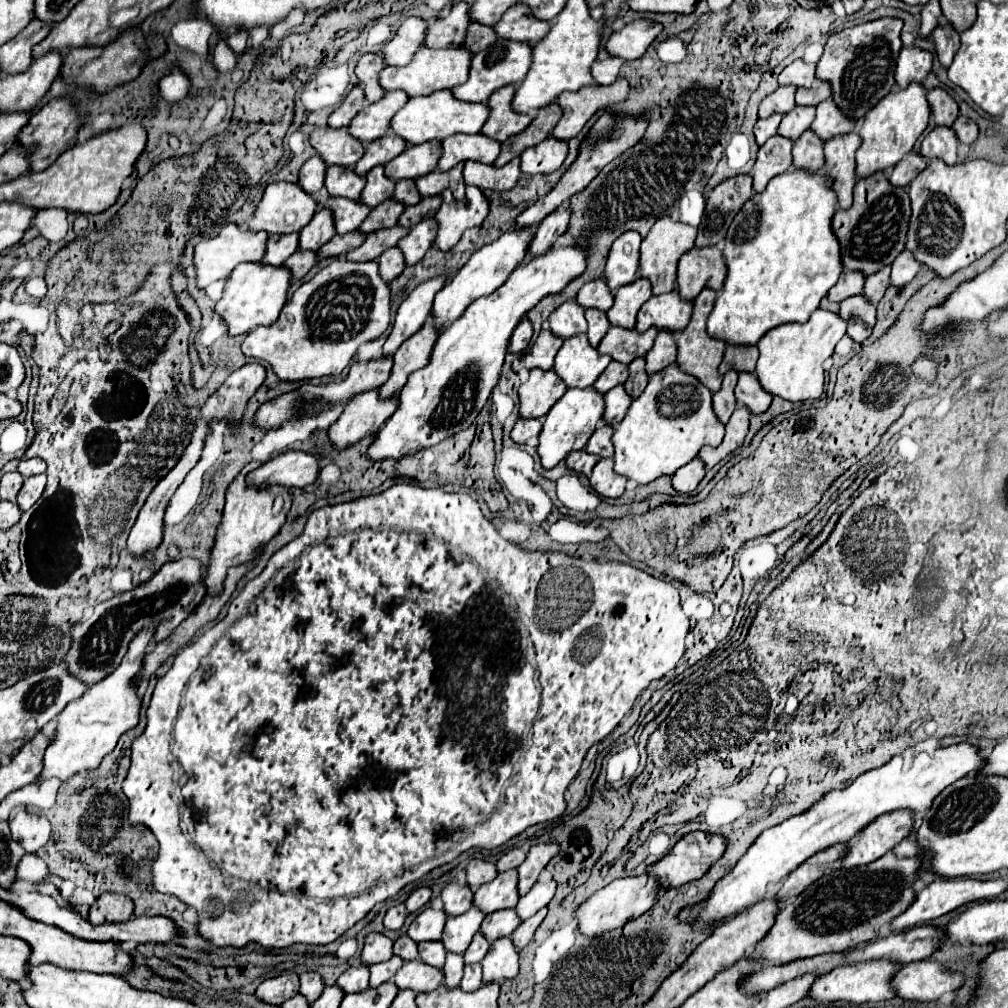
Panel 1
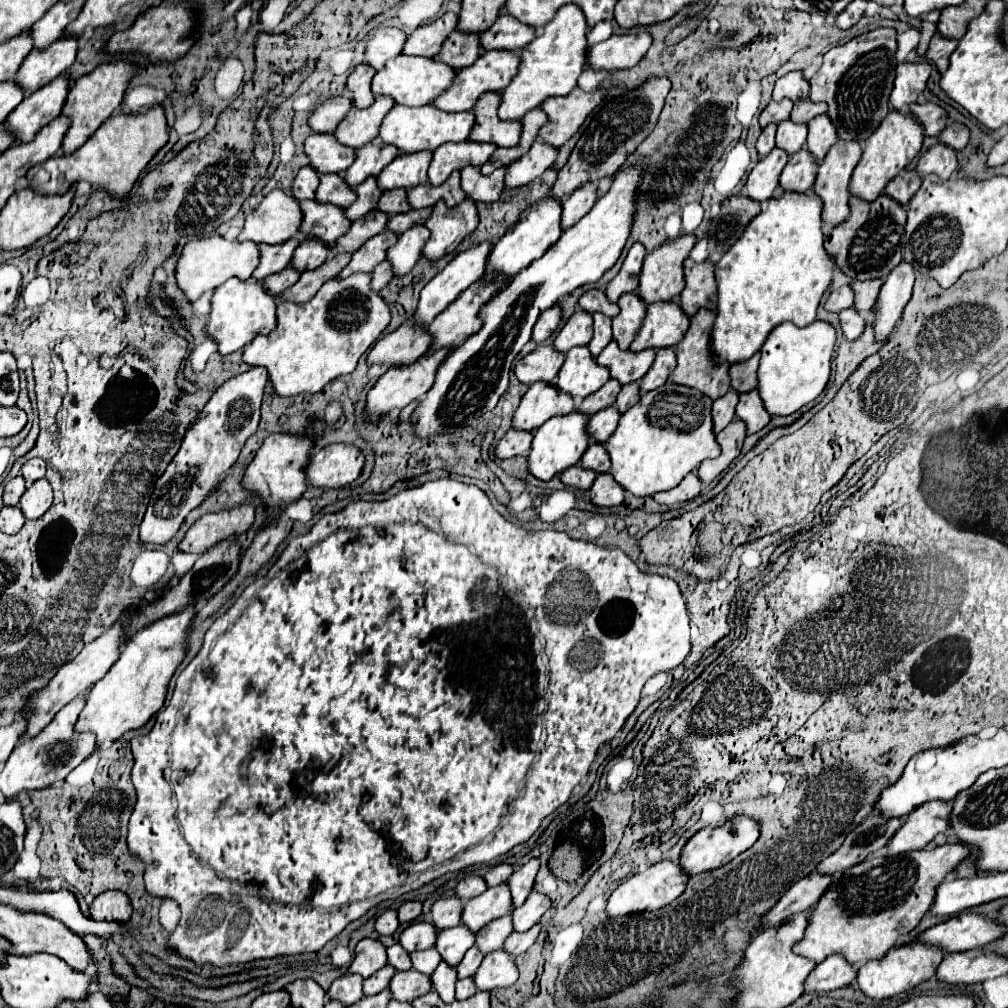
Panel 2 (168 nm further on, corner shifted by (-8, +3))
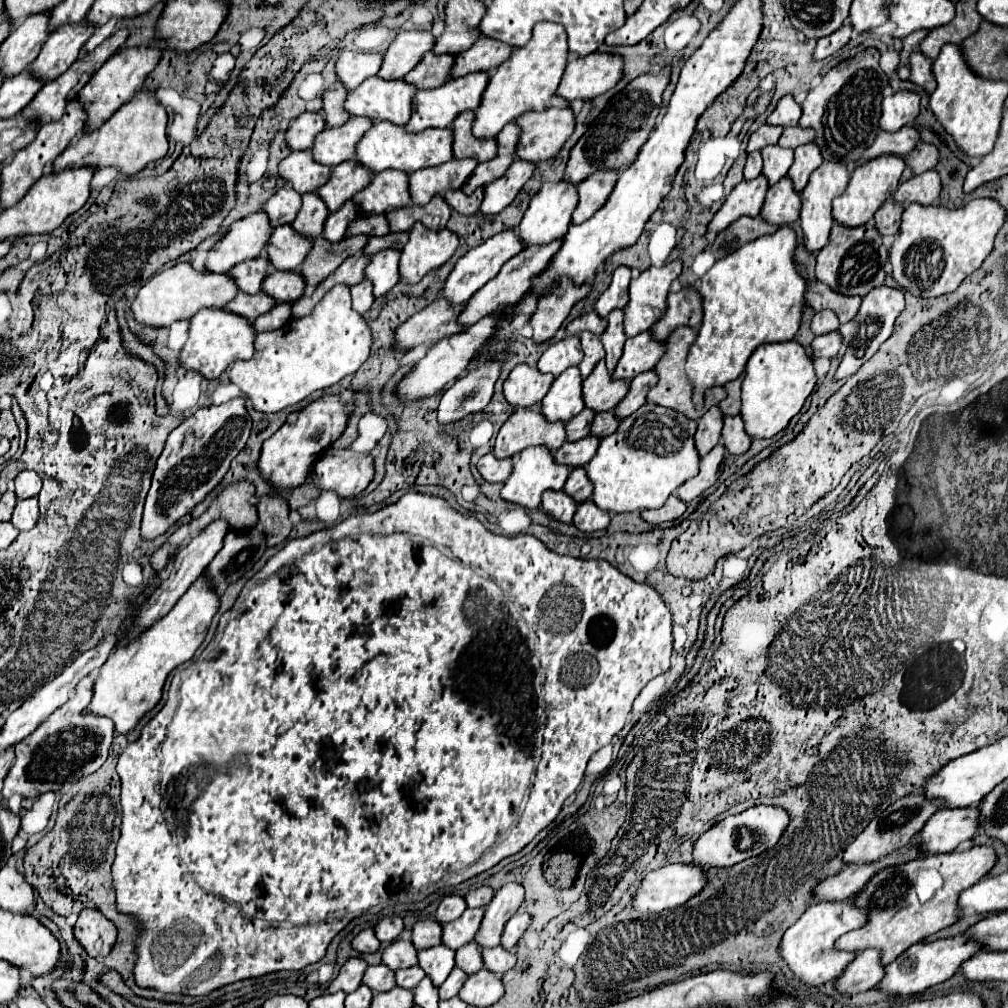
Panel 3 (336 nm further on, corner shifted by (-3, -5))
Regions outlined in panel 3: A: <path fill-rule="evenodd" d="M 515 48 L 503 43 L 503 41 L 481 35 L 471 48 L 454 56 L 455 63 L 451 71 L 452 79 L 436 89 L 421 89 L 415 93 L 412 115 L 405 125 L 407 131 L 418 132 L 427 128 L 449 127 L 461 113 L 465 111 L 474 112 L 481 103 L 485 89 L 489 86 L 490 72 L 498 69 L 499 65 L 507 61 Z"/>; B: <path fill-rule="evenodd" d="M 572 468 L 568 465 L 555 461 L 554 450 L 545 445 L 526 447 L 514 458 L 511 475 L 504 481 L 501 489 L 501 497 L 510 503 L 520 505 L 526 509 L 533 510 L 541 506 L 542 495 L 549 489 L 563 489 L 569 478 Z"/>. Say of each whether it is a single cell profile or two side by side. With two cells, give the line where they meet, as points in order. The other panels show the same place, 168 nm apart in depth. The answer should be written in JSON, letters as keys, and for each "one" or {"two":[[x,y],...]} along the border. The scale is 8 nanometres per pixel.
{"A":{"two":[[489,72],[479,70],[452,78]]},"B":"one"}

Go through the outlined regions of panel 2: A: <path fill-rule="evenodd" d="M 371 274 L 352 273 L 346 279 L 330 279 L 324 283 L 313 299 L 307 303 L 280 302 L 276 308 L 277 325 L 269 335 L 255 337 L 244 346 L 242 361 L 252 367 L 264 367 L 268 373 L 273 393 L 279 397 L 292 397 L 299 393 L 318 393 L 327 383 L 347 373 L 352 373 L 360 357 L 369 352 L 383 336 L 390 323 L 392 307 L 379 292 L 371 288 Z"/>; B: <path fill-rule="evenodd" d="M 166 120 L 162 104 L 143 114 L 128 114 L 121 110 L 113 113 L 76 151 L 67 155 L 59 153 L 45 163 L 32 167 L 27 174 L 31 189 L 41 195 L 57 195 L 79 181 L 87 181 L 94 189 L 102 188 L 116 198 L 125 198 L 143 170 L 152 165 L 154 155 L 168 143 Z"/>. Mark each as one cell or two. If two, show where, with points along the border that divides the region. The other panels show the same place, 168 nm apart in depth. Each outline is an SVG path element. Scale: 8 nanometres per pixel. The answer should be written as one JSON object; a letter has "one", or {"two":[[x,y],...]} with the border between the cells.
{"A":"one","B":"one"}

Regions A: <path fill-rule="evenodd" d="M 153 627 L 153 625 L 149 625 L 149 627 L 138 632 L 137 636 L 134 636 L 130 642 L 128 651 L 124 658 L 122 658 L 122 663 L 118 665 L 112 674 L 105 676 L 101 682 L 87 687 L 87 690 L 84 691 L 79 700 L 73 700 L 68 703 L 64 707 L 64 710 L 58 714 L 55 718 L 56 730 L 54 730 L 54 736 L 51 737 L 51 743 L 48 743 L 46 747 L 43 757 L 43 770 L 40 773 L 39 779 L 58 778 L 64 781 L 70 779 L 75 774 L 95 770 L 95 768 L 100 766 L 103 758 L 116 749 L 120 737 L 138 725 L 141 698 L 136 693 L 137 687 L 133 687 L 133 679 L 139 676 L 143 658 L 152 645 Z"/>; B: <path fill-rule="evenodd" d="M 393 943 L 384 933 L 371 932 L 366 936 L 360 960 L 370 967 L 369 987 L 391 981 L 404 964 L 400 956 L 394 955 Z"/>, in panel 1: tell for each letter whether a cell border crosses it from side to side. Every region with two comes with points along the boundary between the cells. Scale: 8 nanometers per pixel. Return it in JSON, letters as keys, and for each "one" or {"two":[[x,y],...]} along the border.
{"A":"one","B":{"two":[[393,955],[388,959],[369,965]]}}

